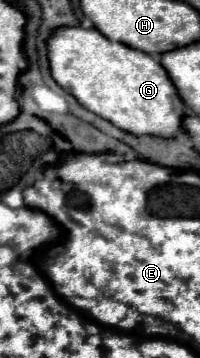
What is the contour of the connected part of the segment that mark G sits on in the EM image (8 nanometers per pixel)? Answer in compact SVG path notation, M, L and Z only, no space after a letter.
M80 25L54 29L46 41L46 53L48 53L48 65L50 65L52 79L62 89L66 89L70 95L74 95L84 109L100 115L102 119L110 121L122 131L128 131L134 135L172 137L180 133L180 117L184 117L184 105L168 73L164 71L164 67L160 65L156 57L142 53L138 49L132 49L124 43L108 41L108 37L104 37L98 29L84 29Z

